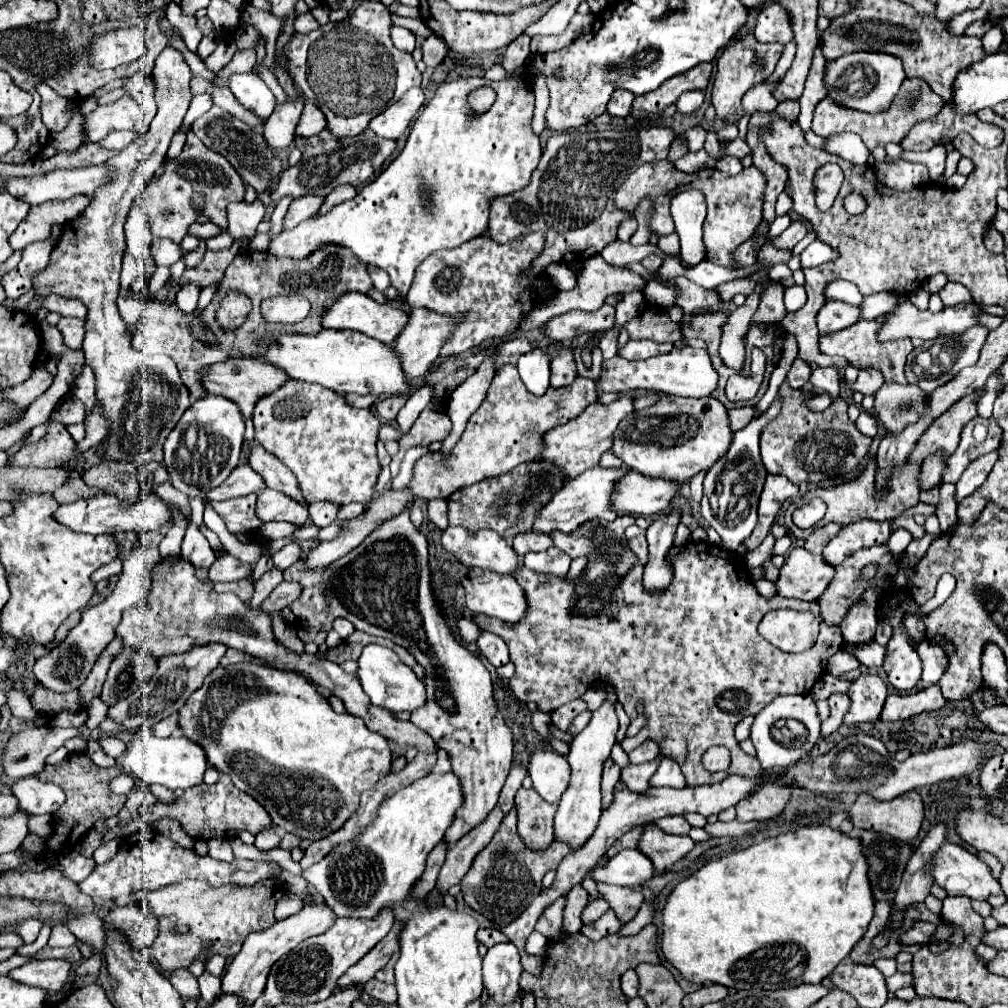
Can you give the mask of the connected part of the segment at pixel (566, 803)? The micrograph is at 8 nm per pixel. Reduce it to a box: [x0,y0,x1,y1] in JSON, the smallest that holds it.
[555,682,619,850]

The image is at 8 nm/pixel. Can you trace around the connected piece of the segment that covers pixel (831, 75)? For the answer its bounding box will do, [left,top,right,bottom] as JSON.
[823,52,905,114]

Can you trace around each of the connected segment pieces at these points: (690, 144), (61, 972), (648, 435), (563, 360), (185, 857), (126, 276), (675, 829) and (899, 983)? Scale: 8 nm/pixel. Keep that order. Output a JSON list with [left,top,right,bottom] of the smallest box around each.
[[679,126,705,152],[9,960,71,992],[611,396,733,484],[551,346,579,388],[79,830,281,900],[120,252,143,289],[653,816,691,834],[887,972,913,992]]

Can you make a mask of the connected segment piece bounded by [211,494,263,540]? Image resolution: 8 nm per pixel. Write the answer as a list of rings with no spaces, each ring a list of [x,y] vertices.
[[[247,494],[247,496],[223,500],[223,502],[211,502],[211,506],[223,518],[223,522],[231,534],[249,532],[249,536],[255,540],[257,530],[263,524],[257,520],[255,500],[257,500],[257,494]]]

